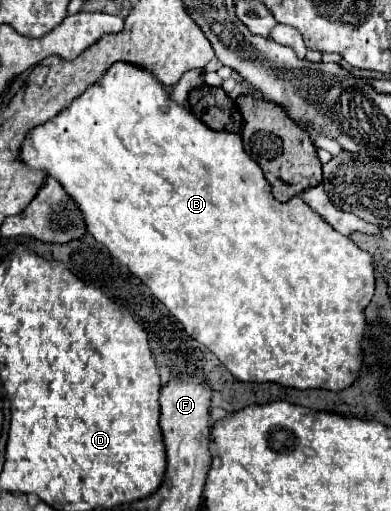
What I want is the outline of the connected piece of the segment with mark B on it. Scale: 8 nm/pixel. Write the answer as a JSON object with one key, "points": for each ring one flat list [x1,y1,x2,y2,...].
{"points":[[115,62,103,74,103,78,99,78,79,98,75,98,69,108,51,118,51,122,31,130,21,148,21,160,31,168,47,170,49,176,57,178,63,184,67,194,81,208,87,222,87,232,97,242,107,246,111,256,119,258,123,266,127,266,137,278,141,278,141,282,151,288,153,296,161,300,167,310,183,324,185,332,205,348,209,348,237,380,253,382,257,378,257,384,277,382,281,386,297,390,323,388,335,392,349,388,349,384,357,380,357,372,361,372,363,364,361,340,367,326,363,312,375,292,375,268,371,256,363,252,351,238,333,230,299,196,291,198,285,204,277,202,263,176,263,170,243,150,241,138,231,132,215,132,205,128,205,124,197,120,189,108,169,100,167,88,161,88,159,80,149,70,127,62]]}

